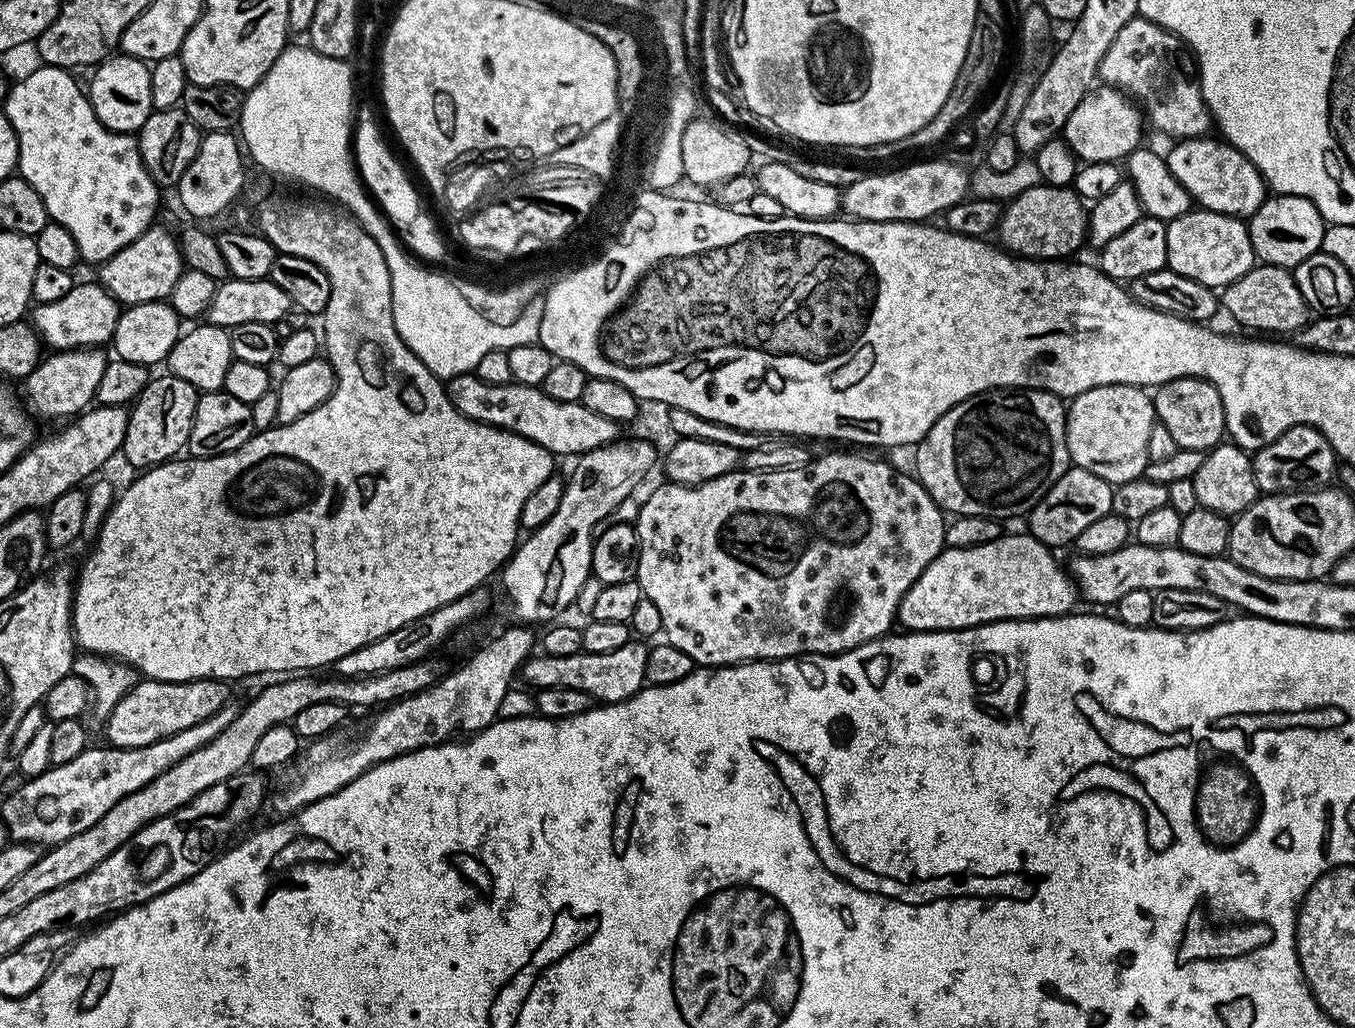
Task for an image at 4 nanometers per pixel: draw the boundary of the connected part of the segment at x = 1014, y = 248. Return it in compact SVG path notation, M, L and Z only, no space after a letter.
M1039 183L1018 194L1000 213L999 243L1012 255L1026 260L1062 260L1085 247L1088 212L1085 201L1071 187Z

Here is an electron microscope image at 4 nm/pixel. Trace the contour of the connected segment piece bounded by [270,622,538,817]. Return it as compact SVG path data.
M519 622L513 625L513 628L498 633L493 640L486 641L461 668L453 667L436 684L381 707L357 740L336 740L337 737L331 735L311 741L302 756L304 765L300 768L300 777L293 784L286 785L273 800L271 797L270 808L272 804L273 810L280 812L276 814L290 816L308 804L342 790L354 782L354 778L382 762L416 752L419 748L435 748L453 738L471 738L483 728L495 724L498 706L513 687L515 680L512 679L515 676L517 679L518 669L533 655L538 644L537 633L532 633L535 631L531 627Z

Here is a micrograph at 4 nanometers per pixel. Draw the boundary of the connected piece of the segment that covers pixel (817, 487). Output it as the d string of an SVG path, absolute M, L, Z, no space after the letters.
M844 450L848 452L828 452L825 456L817 455L806 466L801 468L787 468L786 470L774 470L773 472L749 472L747 470L737 470L728 472L722 478L714 478L705 484L699 484L691 488L671 482L664 482L661 488L656 488L644 500L644 505L640 508L640 513L634 519L634 527L638 534L640 543L640 557L638 558L638 570L636 579L640 588L644 591L644 599L654 602L658 606L658 614L662 614L662 636L669 644L673 644L682 654L686 654L692 659L693 665L707 666L709 668L723 668L725 664L746 664L753 660L791 660L797 656L836 656L840 652L849 652L858 646L862 646L871 640L879 640L882 636L887 636L893 631L897 623L896 611L910 586L934 562L938 553L943 552L946 545L944 542L944 530L946 527L945 513L930 498L930 494L921 486L915 475L899 472L896 468L891 468L888 464L883 464L880 460L871 460L868 456L855 456L855 451Z

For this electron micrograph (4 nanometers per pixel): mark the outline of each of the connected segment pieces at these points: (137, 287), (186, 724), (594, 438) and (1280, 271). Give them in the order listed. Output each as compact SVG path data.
M153 226L147 228L138 238L134 238L130 246L118 250L118 254L99 265L98 282L124 306L145 304L155 300L167 301L174 290L174 282L178 282L185 267L177 237L173 233L171 236L164 228Z
M141 679L139 682L133 683L132 688L119 700L114 706L112 712L107 713L106 720L108 725L105 726L104 732L108 735L107 743L114 748L137 748L138 746L150 746L150 742L158 742L170 738L174 734L178 734L178 730L190 730L190 726L198 726L198 722L202 722L206 718L210 718L210 714L218 714L218 710L222 710L222 706L229 703L228 696L229 685L222 680L191 680L190 682L162 682L161 680Z
M463 372L447 381L446 387L450 402L466 418L518 434L557 457L579 458L590 450L613 443L622 432L621 425L610 418L586 410L586 406L579 402L558 402L546 395L540 386L515 382L494 386L482 382L482 378L472 372Z
M1257 263L1242 278L1227 284L1222 290L1222 308L1229 312L1244 328L1253 328L1256 334L1276 334L1272 332L1299 333L1300 329L1310 319L1310 309L1306 298L1302 298L1302 290L1298 290L1298 282L1295 275L1289 269L1277 264Z

